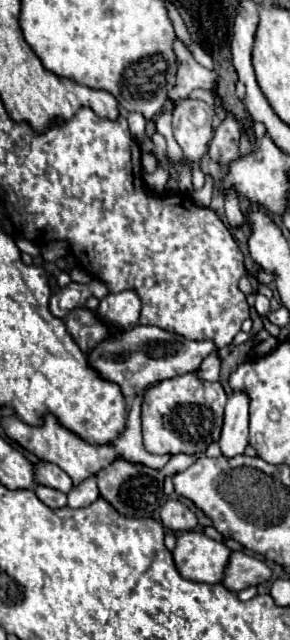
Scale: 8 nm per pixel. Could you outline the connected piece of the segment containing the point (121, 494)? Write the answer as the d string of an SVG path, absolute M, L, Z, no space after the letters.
M170 457L170 461L162 469L150 469L140 463L126 463L126 461L116 461L110 467L106 467L100 473L100 495L120 513L126 517L152 517L162 501L164 501L164 481L166 477L174 477L180 471L186 471L198 457Z

